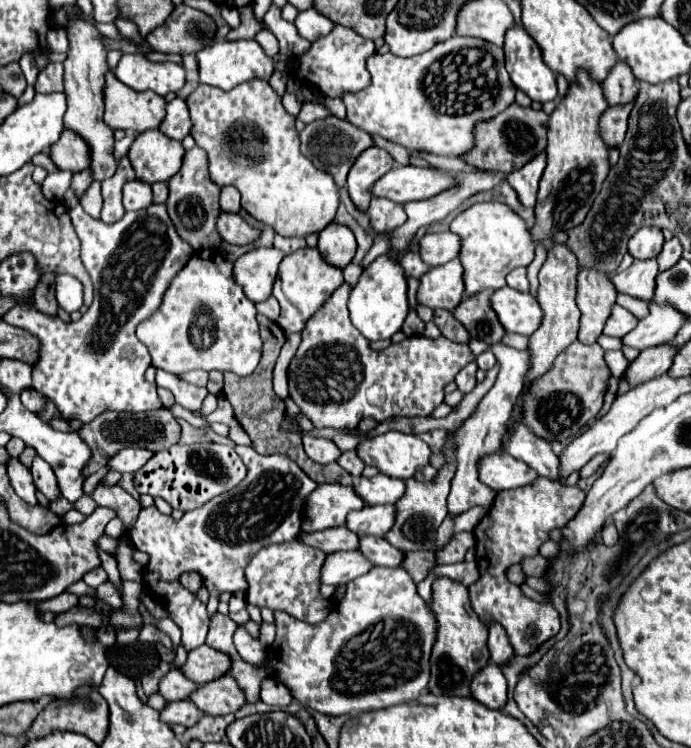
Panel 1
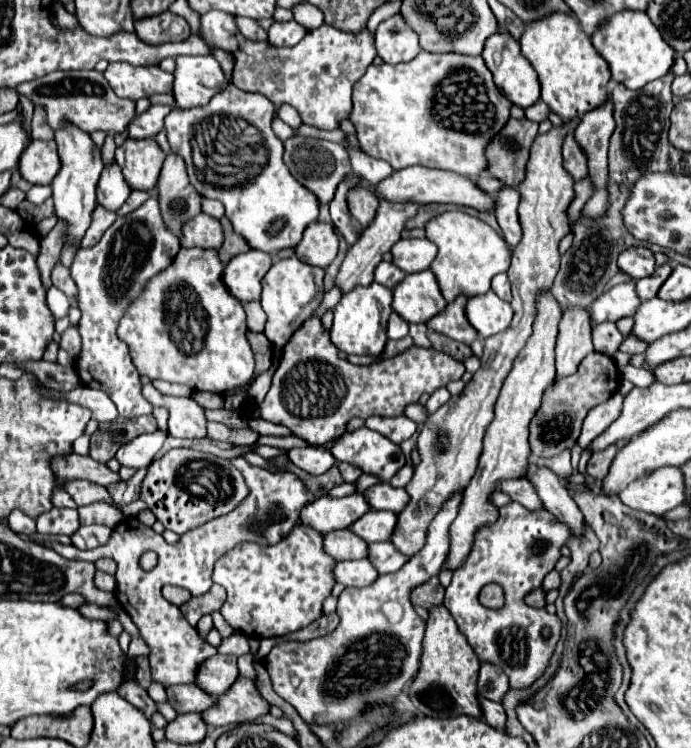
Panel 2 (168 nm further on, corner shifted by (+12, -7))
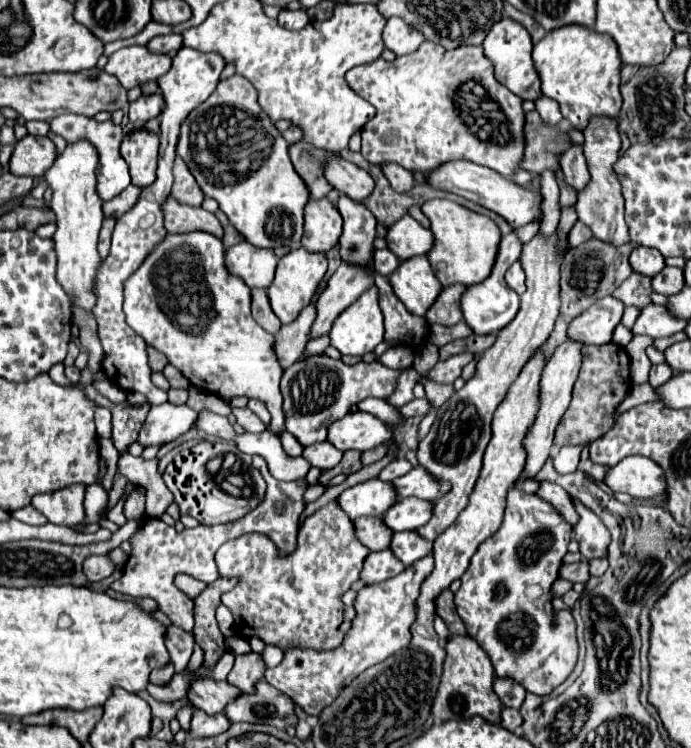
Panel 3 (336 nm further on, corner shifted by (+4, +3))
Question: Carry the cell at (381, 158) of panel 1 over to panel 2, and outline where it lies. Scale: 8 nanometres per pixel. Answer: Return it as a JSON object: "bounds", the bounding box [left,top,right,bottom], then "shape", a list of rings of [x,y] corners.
{"bounds":[330,172,362,244],"shape":[[[350,172],[344,182],[340,182],[340,186],[336,188],[336,196],[330,202],[330,216],[334,226],[338,228],[338,232],[346,238],[348,244],[354,244],[362,232],[362,226],[352,218],[350,210],[348,210],[348,192],[354,190],[356,186],[362,184],[362,176],[356,172]]]}

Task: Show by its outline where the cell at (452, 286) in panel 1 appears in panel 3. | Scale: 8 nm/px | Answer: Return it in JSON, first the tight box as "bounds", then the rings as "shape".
{"bounds":[388,256,442,316],"shape":[[[414,256],[402,262],[400,268],[392,272],[388,282],[404,306],[418,316],[426,314],[442,290],[442,284],[436,280],[426,256]]]}

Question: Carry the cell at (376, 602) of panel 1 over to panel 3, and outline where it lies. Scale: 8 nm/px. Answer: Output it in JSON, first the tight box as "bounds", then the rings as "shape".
{"bounds":[266,554,432,716],"shape":[[[432,554],[408,566],[402,574],[384,580],[380,584],[366,586],[358,592],[354,608],[358,616],[350,632],[344,638],[344,644],[332,652],[300,650],[292,648],[284,654],[284,660],[274,668],[266,669],[266,680],[278,690],[292,696],[292,700],[310,716],[318,716],[322,708],[332,704],[336,696],[366,668],[386,660],[394,652],[410,644],[410,626],[416,618],[416,598],[420,594],[420,584],[432,572]]]}

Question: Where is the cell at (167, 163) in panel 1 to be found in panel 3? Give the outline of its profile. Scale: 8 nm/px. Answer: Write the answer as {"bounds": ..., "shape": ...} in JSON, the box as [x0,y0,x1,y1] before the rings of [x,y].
{"bounds":[120,130,160,188],"shape":[[[134,130],[124,136],[120,152],[130,168],[134,186],[146,188],[156,180],[158,146],[160,146],[158,134],[148,130]]]}

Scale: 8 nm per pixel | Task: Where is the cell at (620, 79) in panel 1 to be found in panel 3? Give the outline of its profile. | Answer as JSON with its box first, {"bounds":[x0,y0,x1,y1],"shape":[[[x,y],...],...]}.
{"bounds":[576,120,630,244],"shape":[[[592,120],[592,124],[584,130],[584,156],[588,160],[588,168],[592,174],[590,184],[578,194],[578,202],[576,202],[576,214],[578,220],[584,222],[594,238],[604,240],[608,244],[628,244],[630,236],[628,236],[628,224],[624,220],[624,198],[622,198],[622,186],[618,182],[618,176],[614,172],[614,162],[618,160],[618,152],[620,152],[620,136],[618,136],[618,128],[614,120]]]}

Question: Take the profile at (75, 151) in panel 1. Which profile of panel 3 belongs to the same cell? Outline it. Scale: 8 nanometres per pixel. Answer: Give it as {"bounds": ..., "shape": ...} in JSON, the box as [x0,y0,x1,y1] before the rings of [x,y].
{"bounds":[10,136,56,178],"shape":[[[26,136],[16,142],[14,152],[10,156],[10,170],[16,176],[38,176],[42,178],[44,172],[54,164],[56,160],[56,148],[50,138],[36,138],[36,136]]]}

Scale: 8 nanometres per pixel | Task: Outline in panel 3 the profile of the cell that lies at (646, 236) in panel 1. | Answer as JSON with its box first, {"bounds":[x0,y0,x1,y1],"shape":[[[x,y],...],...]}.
{"bounds":[630,246,666,276],"shape":[[[636,246],[630,254],[630,266],[634,272],[642,274],[642,276],[656,276],[666,264],[664,264],[664,256],[656,250],[656,248],[646,248],[646,246]]]}

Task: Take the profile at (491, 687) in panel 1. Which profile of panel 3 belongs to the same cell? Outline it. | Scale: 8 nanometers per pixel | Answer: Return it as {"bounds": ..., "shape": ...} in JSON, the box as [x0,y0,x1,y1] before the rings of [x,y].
{"bounds":[502,708,522,732],"shape":[[[504,708],[502,710],[502,726],[506,728],[506,730],[510,730],[510,732],[514,732],[518,726],[522,726],[522,716],[520,716],[520,712],[518,710],[514,710],[514,708]]]}

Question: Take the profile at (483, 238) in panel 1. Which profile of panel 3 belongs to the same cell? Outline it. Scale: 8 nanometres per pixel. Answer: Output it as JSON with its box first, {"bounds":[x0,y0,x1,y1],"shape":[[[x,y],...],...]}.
{"bounds":[422,200,500,286],"shape":[[[428,200],[422,204],[422,212],[430,220],[430,230],[434,234],[434,246],[426,256],[440,284],[450,286],[460,282],[464,286],[472,286],[476,282],[482,282],[490,274],[496,260],[500,244],[498,226],[488,216],[476,214],[452,200]]]}

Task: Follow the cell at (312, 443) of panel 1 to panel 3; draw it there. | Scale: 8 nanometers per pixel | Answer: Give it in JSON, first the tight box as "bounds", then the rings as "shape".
{"bounds":[302,442,342,470],"shape":[[[330,442],[306,446],[302,456],[310,462],[310,466],[316,466],[320,470],[330,470],[332,466],[336,466],[342,460],[342,452],[336,446],[332,446]]]}

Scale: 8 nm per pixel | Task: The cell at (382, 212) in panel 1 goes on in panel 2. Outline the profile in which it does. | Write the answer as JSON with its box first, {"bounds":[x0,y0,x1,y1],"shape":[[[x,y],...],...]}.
{"bounds":[348,186,380,228],"shape":[[[358,186],[348,194],[350,212],[362,224],[362,228],[366,228],[372,222],[372,218],[376,218],[378,202],[380,202],[378,196],[374,192],[366,190],[364,186]]]}

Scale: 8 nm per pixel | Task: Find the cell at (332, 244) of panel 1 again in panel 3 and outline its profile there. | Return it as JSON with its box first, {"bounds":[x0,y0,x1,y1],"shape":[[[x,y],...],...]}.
{"bounds":[302,200,342,252],"shape":[[[310,200],[304,208],[302,246],[310,252],[328,252],[338,244],[342,234],[342,216],[328,200]]]}

